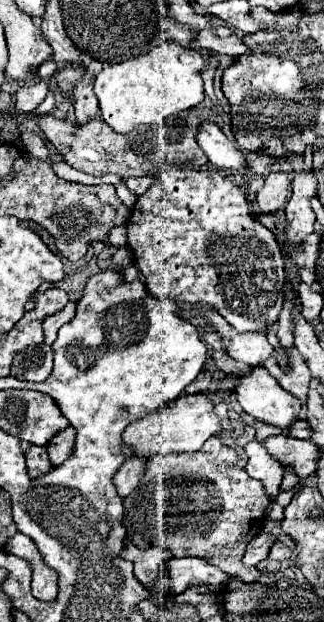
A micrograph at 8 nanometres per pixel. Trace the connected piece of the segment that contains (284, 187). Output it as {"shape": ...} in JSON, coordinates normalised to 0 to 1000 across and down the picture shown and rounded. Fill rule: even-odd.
{"shape":[[[880,275],[836,278],[818,288],[818,301],[793,310],[793,326],[806,339],[843,342],[886,326],[892,310],[898,310],[898,278]]]}

